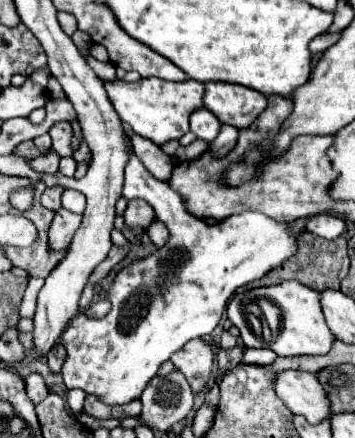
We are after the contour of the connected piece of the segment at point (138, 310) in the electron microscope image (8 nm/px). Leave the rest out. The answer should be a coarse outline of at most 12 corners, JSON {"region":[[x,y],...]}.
{"region":[[132,155],[124,197],[170,237],[62,333],[64,385],[108,405],[296,255],[294,223],[208,225]]}

